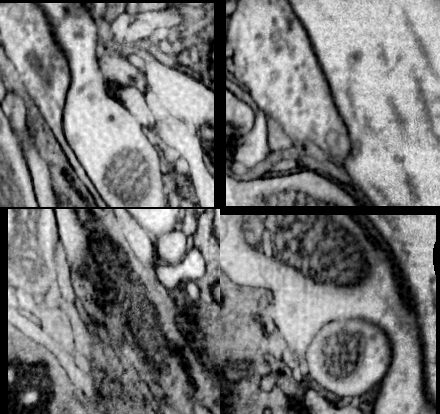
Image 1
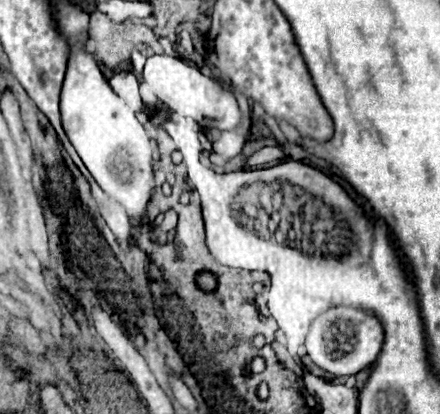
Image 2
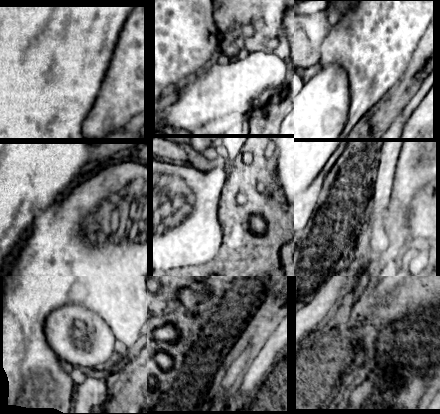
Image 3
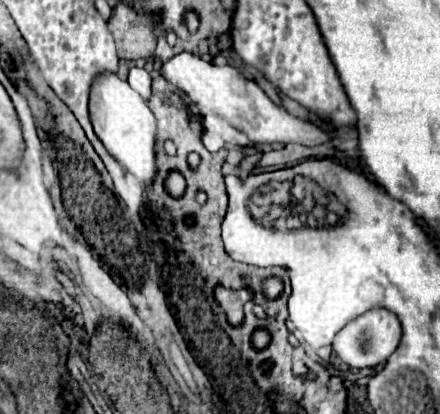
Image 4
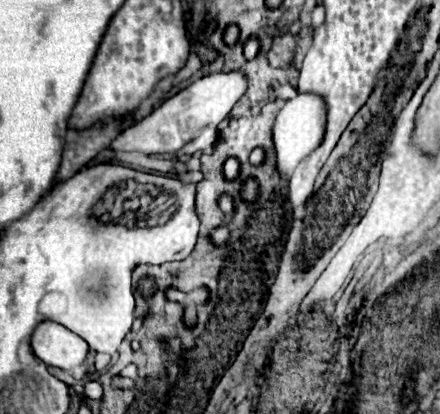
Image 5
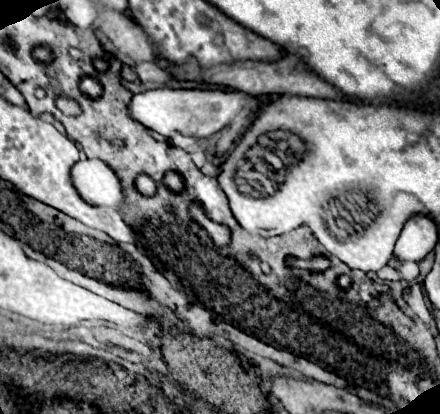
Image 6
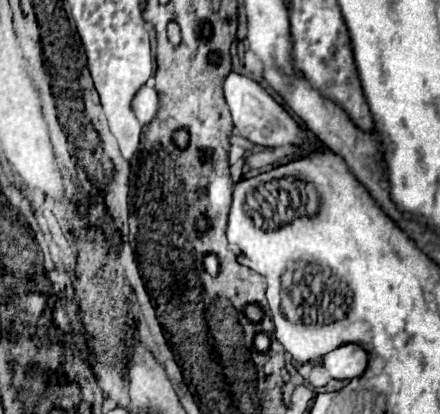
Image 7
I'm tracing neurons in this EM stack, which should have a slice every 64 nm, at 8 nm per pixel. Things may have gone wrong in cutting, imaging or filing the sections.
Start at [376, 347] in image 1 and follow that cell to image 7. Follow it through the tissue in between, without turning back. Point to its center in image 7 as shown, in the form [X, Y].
[349, 362]

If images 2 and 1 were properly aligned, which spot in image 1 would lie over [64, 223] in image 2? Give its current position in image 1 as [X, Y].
[82, 230]

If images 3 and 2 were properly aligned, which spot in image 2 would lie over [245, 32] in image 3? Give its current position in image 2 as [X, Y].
[184, 36]

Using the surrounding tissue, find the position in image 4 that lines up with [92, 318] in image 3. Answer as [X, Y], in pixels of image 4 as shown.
[353, 320]

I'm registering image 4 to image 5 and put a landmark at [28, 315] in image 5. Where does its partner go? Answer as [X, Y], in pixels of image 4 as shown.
[400, 304]

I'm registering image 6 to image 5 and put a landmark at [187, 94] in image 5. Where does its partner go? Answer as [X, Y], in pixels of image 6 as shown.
[171, 94]

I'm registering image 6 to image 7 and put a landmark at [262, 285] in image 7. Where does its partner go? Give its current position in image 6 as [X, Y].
[303, 237]

